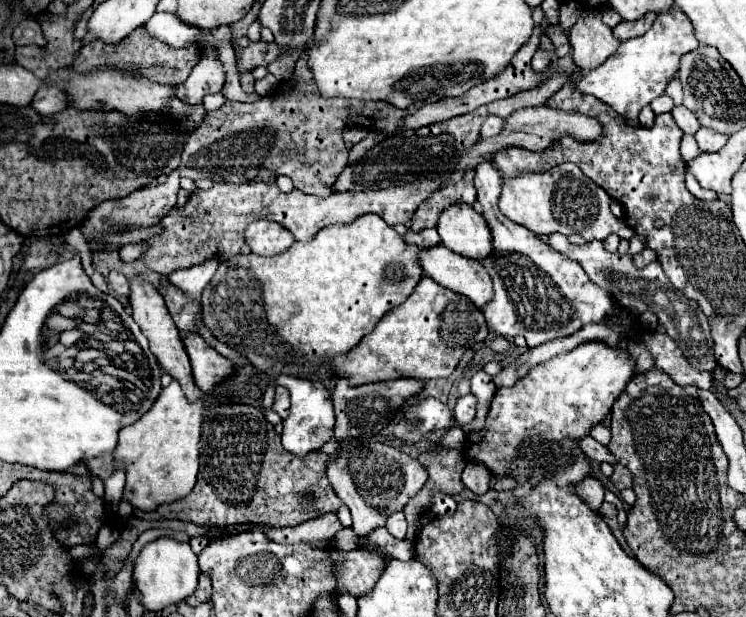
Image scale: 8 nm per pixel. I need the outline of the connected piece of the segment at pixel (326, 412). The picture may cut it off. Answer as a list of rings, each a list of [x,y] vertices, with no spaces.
[[[281,373],[275,377],[275,385],[283,385],[291,391],[291,413],[283,421],[283,447],[293,455],[307,455],[309,451],[321,449],[327,441],[333,439],[333,405],[327,395],[325,385],[319,385],[317,381],[303,381],[299,377],[287,377]]]

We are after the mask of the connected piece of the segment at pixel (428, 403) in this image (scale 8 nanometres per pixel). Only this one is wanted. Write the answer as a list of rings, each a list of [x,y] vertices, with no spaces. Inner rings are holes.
[[[425,399],[423,403],[411,407],[405,413],[405,419],[397,423],[395,435],[401,441],[419,441],[429,431],[449,429],[453,425],[453,413],[439,399]]]

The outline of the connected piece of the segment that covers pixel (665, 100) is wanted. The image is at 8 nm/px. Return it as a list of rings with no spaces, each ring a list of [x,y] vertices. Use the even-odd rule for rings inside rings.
[[[667,95],[657,97],[655,101],[651,101],[651,109],[655,111],[655,115],[659,115],[659,113],[669,113],[669,111],[673,109],[673,101],[671,101],[671,97],[667,97]]]

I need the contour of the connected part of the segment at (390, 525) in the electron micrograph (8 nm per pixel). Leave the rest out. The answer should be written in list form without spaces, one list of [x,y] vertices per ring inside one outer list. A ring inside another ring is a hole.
[[[401,511],[393,513],[393,515],[387,519],[387,531],[389,531],[395,539],[405,539],[407,521],[405,521],[405,515],[403,515]]]

